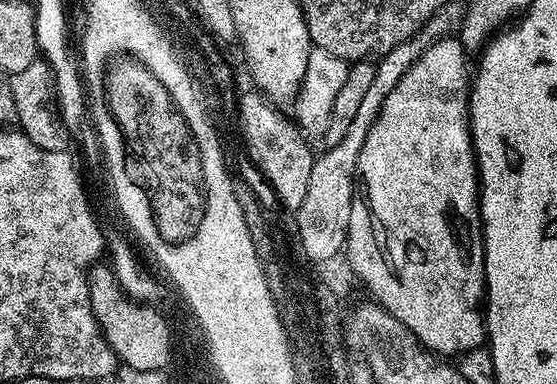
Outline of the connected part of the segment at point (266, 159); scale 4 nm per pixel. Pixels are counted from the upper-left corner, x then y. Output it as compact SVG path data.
M244 90L237 96L238 123L240 135L244 140L244 150L251 162L259 169L273 191L275 198L290 213L297 212L299 205L308 194L308 180L312 174L312 165L316 151L309 147L307 136L303 135L297 122L286 116L287 112L275 106L261 91Z

